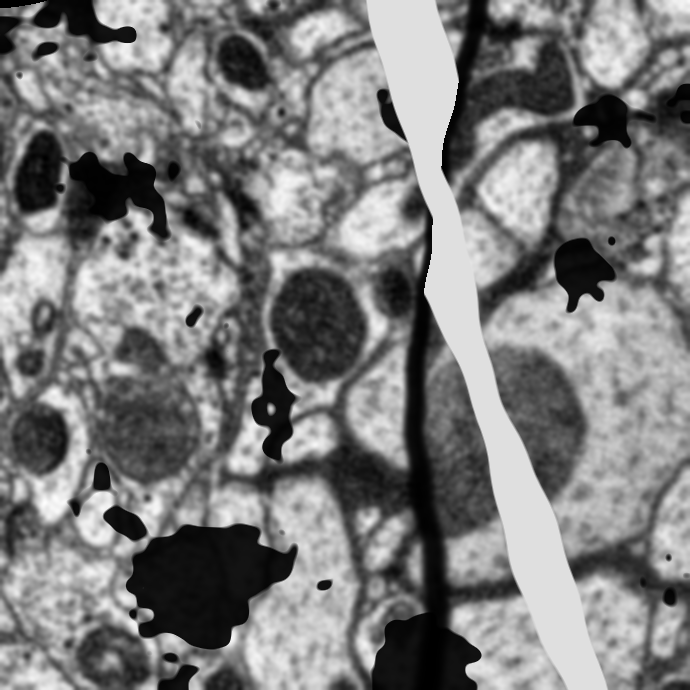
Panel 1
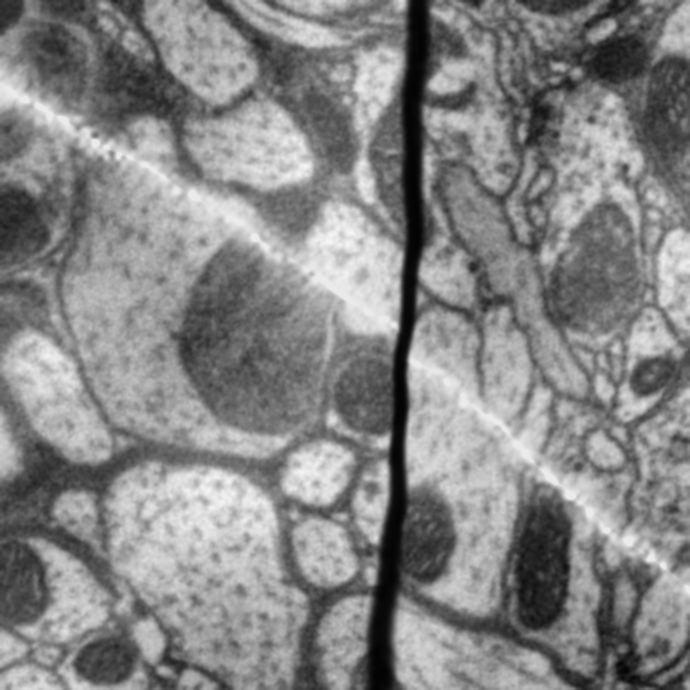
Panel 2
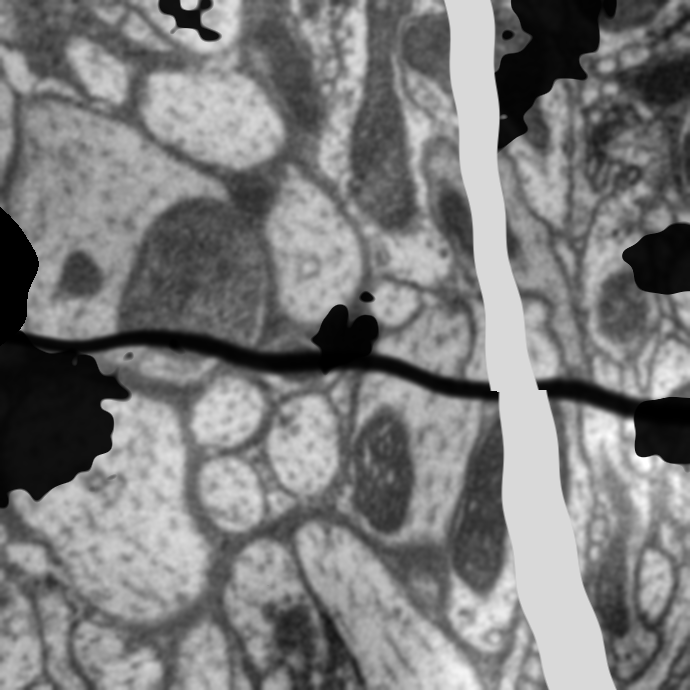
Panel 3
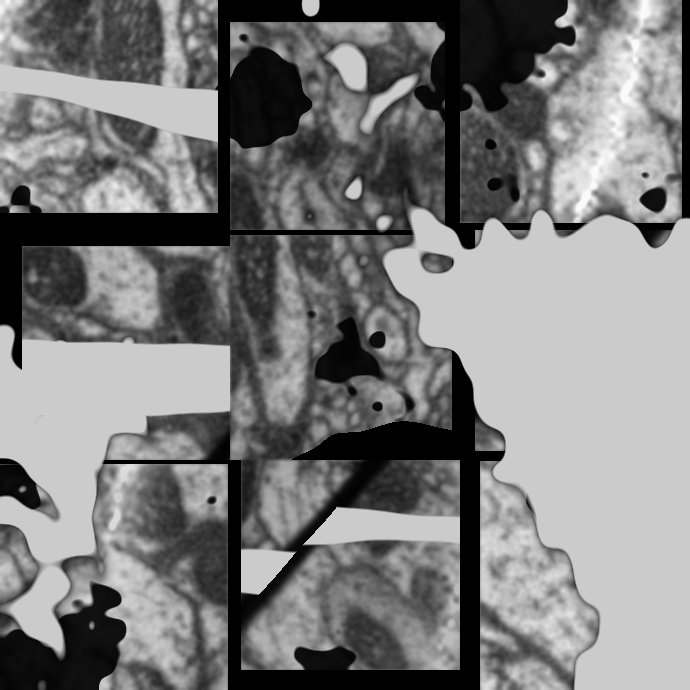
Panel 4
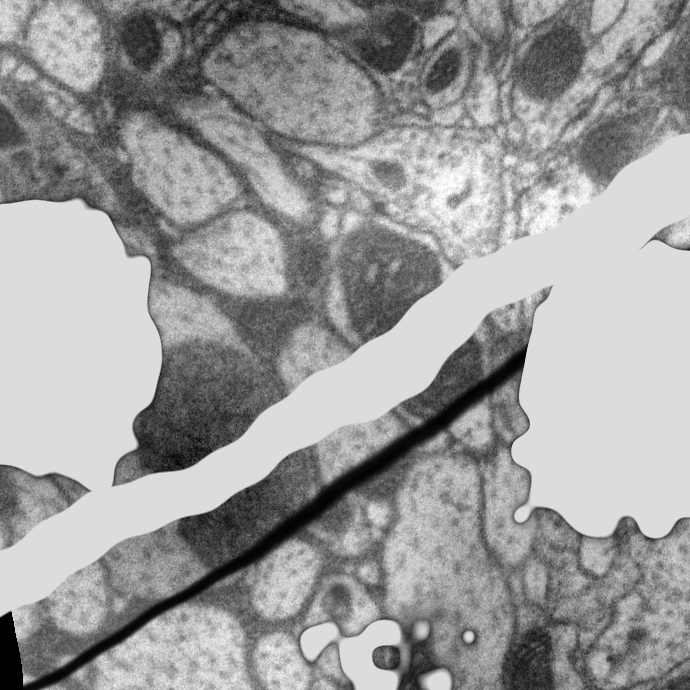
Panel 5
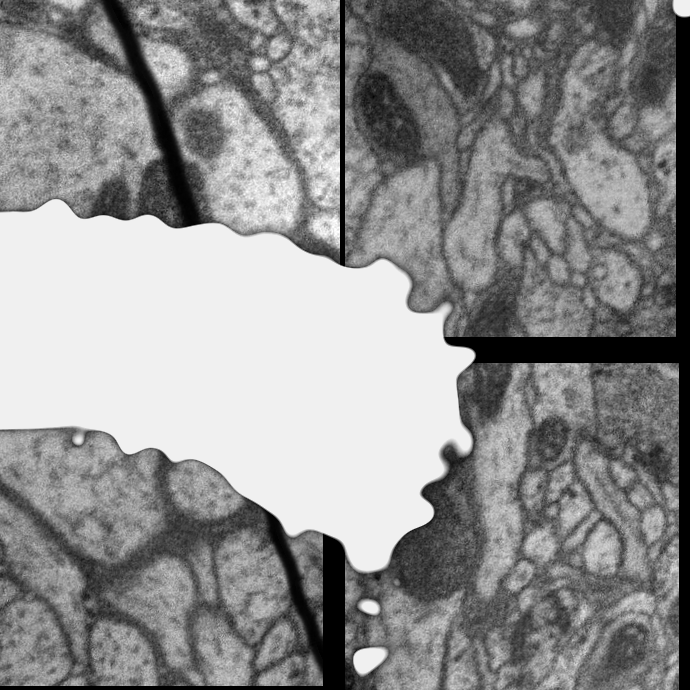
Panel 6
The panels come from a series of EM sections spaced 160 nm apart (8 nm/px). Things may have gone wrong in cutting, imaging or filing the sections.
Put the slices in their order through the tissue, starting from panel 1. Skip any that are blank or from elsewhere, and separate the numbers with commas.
1, 5, 2, 3, 4, 6

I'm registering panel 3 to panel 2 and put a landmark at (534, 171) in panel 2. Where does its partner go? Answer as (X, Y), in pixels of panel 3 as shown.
(576, 189)

